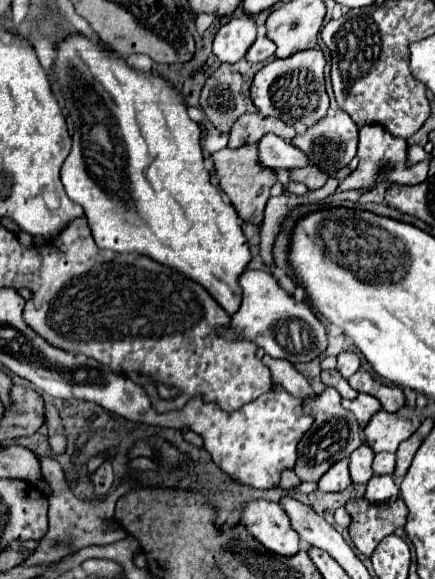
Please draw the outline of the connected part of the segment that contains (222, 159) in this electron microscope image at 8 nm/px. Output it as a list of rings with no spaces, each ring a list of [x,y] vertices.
[[[243,145],[239,149],[225,147],[213,153],[215,171],[219,175],[219,187],[229,197],[229,201],[237,207],[239,215],[251,223],[261,223],[261,219],[264,219],[264,208],[270,197],[271,187],[276,183],[275,171],[263,169],[259,165],[257,155],[259,155],[257,145]]]

